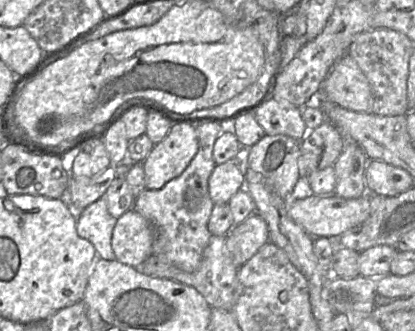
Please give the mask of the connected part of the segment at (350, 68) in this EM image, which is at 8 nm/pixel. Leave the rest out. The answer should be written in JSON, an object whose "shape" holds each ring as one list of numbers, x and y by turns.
{"shape":[[348,55,332,65,323,81,321,95,344,109,371,114,373,96,370,84,355,60]]}

